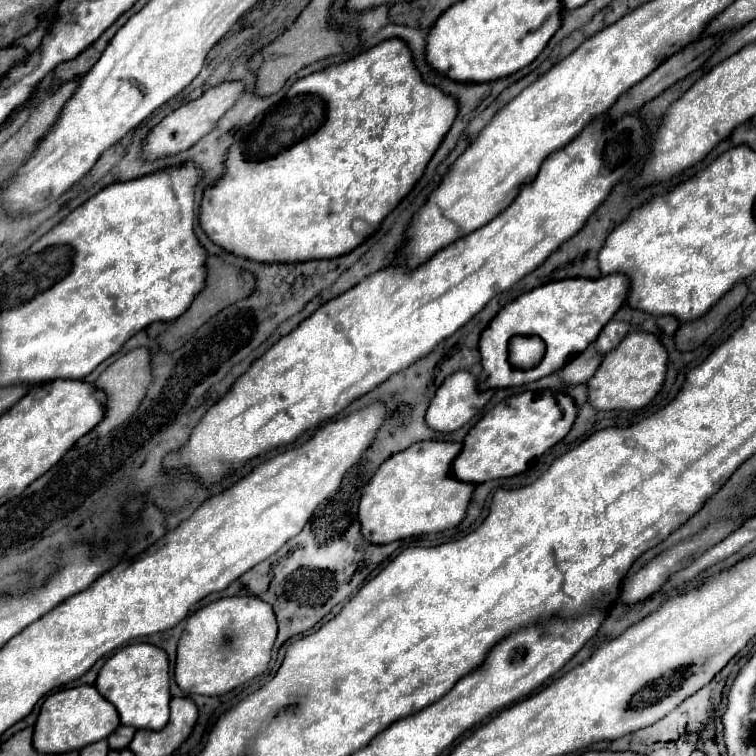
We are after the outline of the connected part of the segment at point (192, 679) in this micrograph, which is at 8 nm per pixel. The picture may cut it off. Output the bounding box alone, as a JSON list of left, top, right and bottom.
[175,597,277,695]

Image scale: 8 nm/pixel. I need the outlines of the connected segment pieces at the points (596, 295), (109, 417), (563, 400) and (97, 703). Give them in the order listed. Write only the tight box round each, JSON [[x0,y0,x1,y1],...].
[[479,275,629,389],[93,347,153,437],[453,391,577,483],[33,685,119,753]]

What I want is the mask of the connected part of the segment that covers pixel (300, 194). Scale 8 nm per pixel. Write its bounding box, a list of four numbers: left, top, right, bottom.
[201,39,457,263]

